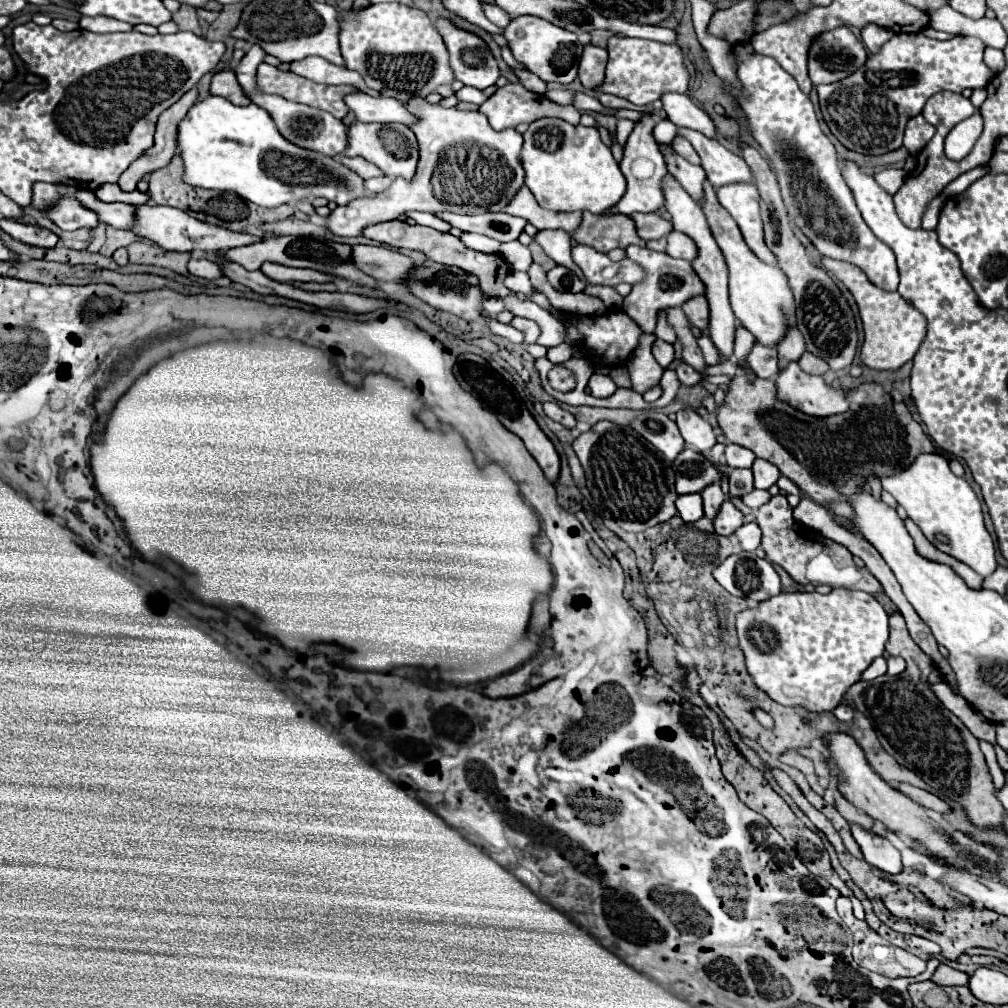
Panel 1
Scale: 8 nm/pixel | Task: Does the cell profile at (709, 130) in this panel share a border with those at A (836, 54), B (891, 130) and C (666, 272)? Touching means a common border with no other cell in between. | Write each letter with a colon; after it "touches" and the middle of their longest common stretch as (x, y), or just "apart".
A: apart
B: apart
C: apart

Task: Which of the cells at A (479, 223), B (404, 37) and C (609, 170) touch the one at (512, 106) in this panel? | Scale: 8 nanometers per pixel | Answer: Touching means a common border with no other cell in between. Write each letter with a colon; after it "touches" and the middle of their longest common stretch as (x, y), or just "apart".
A: apart
B: apart
C: touches (555, 117)

